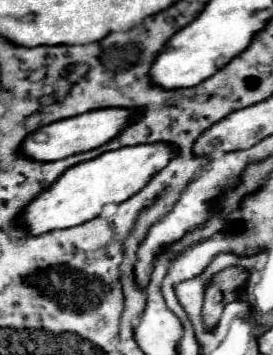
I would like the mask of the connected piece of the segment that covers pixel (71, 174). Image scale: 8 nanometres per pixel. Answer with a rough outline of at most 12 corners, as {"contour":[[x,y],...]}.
{"contour":[[139,144],[81,162],[19,224],[39,236],[97,218],[177,158]]}

